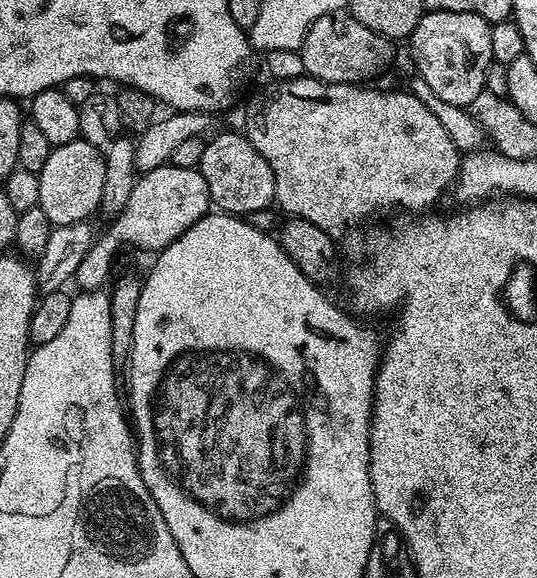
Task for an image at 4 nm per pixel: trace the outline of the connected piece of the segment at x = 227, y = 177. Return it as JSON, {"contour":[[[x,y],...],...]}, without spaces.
{"contour":[[[240,132],[211,138],[204,143],[202,160],[198,167],[209,186],[211,205],[217,211],[237,216],[271,207],[276,197],[276,189],[274,172],[270,164],[266,164],[266,156],[262,156],[262,152],[258,152],[258,148],[254,148],[254,144],[250,144],[250,140]]]}

